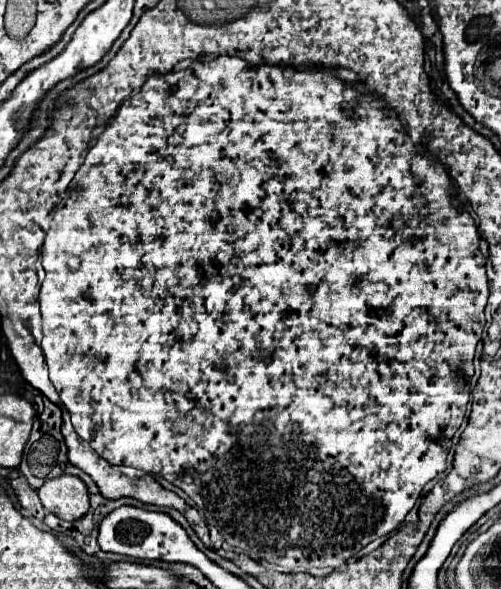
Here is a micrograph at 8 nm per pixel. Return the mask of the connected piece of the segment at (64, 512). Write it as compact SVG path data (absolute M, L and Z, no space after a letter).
M60 475L38 489L42 505L64 521L76 521L88 513L90 499L86 485L72 475Z

